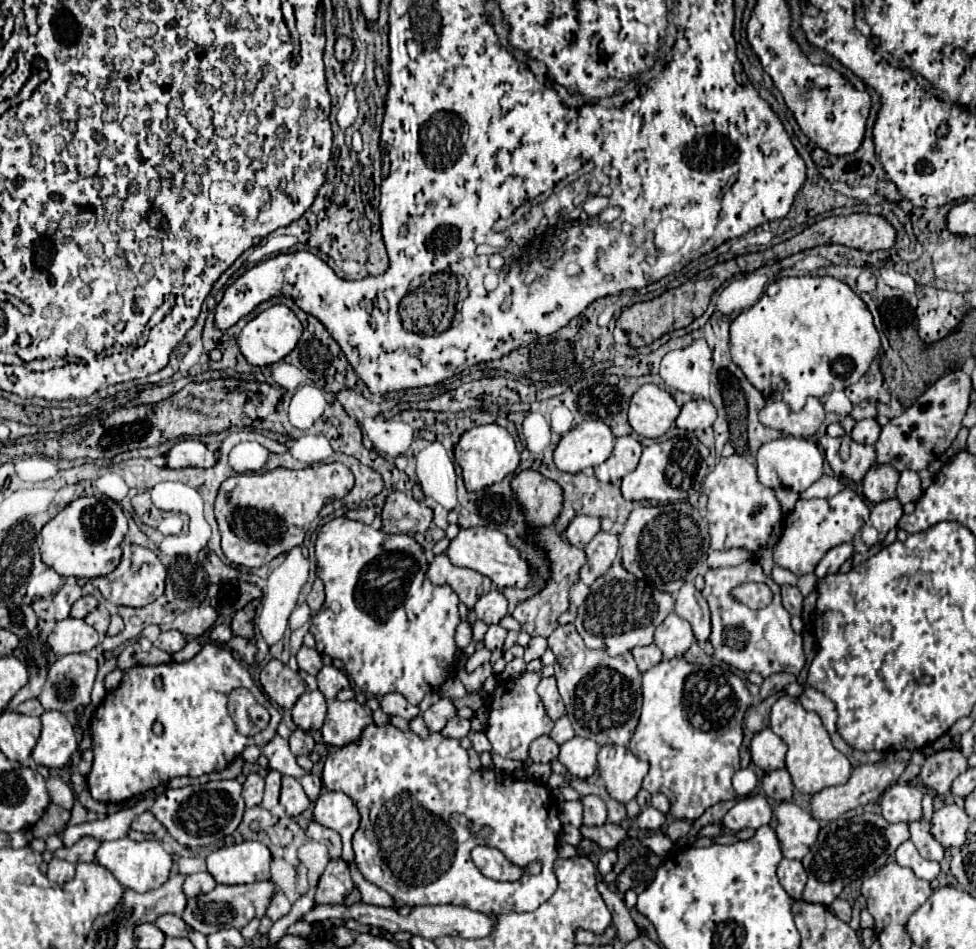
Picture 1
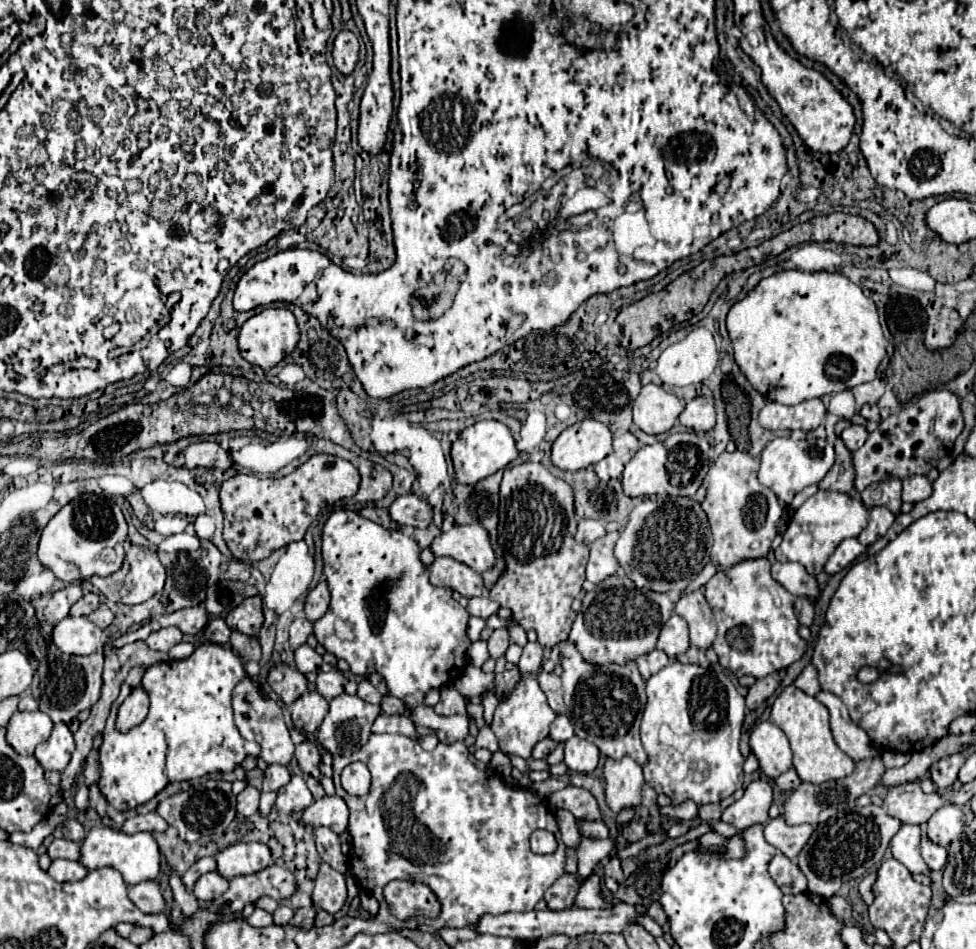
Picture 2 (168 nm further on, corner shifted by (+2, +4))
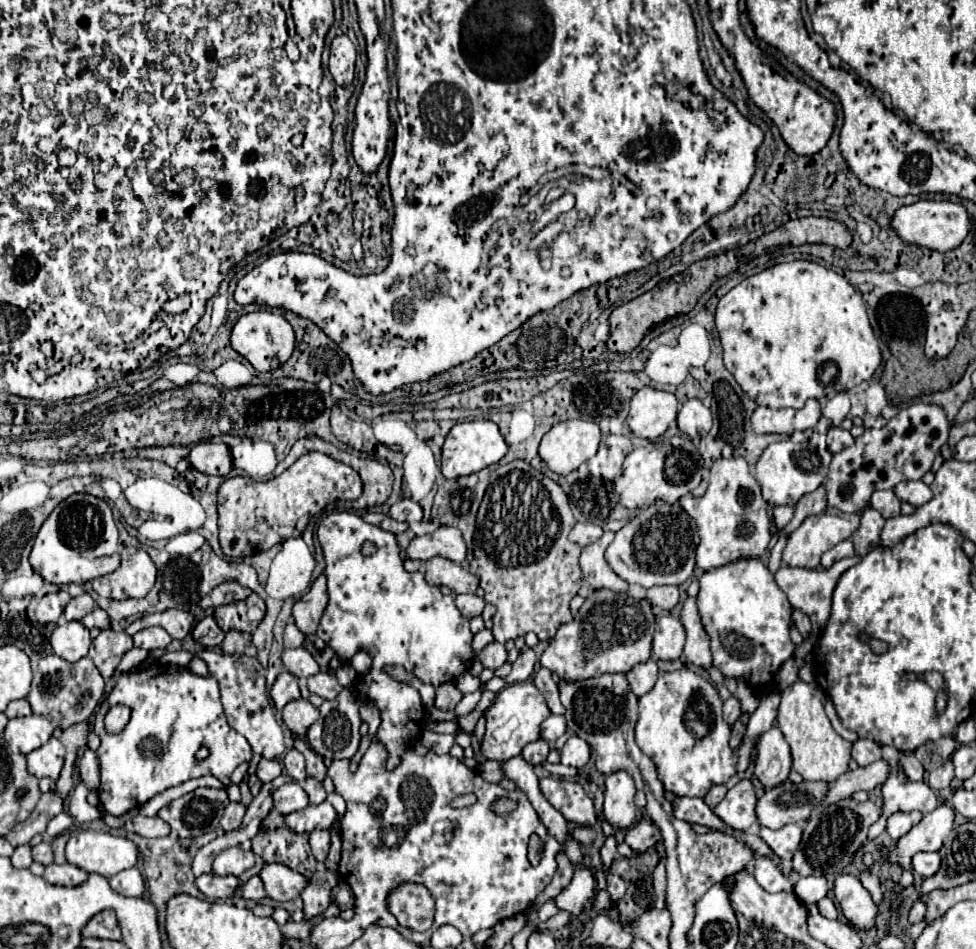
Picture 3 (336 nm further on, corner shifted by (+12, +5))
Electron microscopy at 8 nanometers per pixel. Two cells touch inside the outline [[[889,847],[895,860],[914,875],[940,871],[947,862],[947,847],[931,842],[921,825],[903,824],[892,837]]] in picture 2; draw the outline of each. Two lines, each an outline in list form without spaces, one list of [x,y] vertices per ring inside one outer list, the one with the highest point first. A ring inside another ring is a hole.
[[[903,824],[896,832],[889,847],[895,860],[904,864],[911,874],[928,874],[929,868],[921,855],[922,832],[925,830],[924,826]]]
[[[926,829],[922,832],[919,847],[921,847],[921,855],[928,865],[929,871],[940,871],[944,868],[947,862],[947,847],[938,846],[938,844],[931,842]]]

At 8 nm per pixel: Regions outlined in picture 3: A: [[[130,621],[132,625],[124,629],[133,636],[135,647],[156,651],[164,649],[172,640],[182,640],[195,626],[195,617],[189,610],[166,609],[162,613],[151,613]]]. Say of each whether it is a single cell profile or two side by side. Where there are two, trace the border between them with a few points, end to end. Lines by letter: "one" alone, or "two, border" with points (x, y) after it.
A: two, border (132, 635), (147, 626), (158, 625), (172, 639)

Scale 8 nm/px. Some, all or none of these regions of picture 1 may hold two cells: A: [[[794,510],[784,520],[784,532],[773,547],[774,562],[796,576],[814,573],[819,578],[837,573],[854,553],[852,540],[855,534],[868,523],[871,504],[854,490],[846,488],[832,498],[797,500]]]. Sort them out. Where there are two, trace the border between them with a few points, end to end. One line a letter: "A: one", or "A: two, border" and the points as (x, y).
A: two, border (851, 542), (845, 541), (830, 547), (818, 560), (813, 572)

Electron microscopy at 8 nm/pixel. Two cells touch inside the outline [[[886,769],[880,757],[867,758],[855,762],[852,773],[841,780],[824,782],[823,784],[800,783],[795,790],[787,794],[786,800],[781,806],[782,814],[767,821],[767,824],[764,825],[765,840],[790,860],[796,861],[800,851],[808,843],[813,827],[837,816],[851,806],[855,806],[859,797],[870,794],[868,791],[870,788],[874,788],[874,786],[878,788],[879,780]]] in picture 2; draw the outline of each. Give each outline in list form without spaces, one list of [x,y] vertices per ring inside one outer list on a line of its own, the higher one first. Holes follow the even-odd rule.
[[[880,757],[867,758],[855,762],[852,773],[841,780],[824,782],[823,784],[802,782],[795,790],[787,794],[784,804],[781,806],[783,809],[781,816],[789,826],[810,824],[815,827],[817,824],[826,822],[829,818],[846,811],[851,806],[855,806],[859,797],[870,794],[868,791],[870,788],[874,788],[874,786],[878,788],[879,780],[886,769]]]
[[[780,815],[767,821],[767,824],[764,825],[763,834],[771,846],[785,854],[790,860],[796,861],[800,851],[808,843],[812,831],[813,826],[810,824],[789,826],[783,816]]]

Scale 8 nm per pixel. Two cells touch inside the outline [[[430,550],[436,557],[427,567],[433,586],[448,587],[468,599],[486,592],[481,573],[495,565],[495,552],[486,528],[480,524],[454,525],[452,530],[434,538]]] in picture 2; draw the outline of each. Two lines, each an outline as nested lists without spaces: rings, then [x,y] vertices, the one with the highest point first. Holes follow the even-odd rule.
[[[480,524],[454,525],[452,530],[434,538],[430,550],[435,557],[454,558],[478,574],[495,565],[490,537]]]
[[[436,557],[427,568],[433,586],[448,587],[468,599],[486,592],[481,574],[454,558]]]

